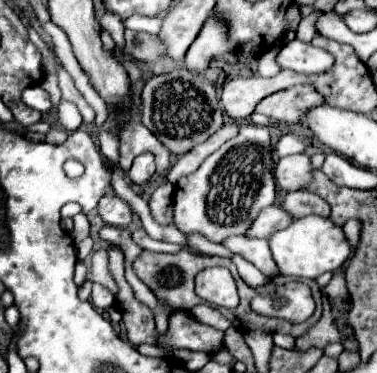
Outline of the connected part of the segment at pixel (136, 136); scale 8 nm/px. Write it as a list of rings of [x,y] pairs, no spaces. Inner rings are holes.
[[[130,114],[130,118],[126,118],[122,122],[122,132],[120,132],[120,166],[122,166],[122,170],[128,170],[132,160],[144,150],[150,150],[156,156],[158,176],[164,178],[164,174],[170,168],[170,150],[164,148],[146,126],[142,126],[140,118]]]

